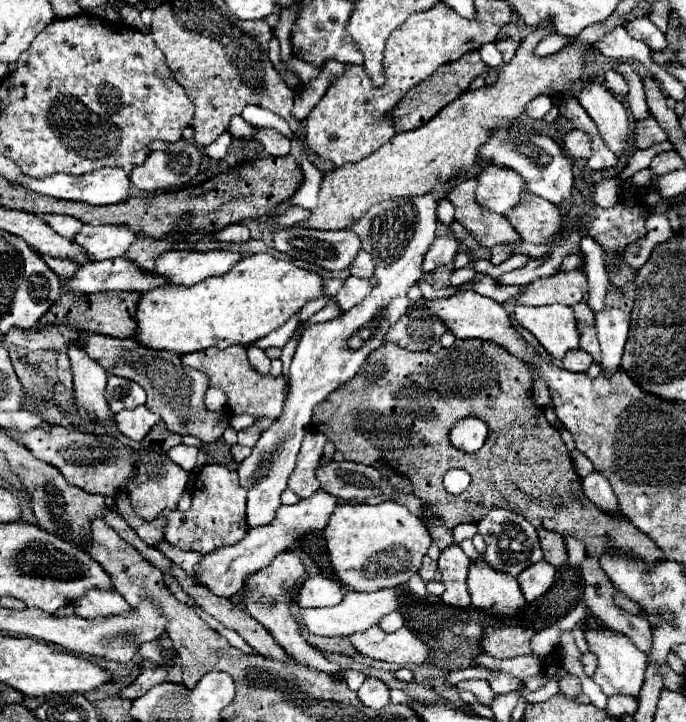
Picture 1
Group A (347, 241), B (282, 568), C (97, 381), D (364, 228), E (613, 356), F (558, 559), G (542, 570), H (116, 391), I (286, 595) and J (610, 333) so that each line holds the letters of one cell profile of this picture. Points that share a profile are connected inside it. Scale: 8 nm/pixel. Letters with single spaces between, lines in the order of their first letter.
A
B I
C
D
E J
F
G
H

